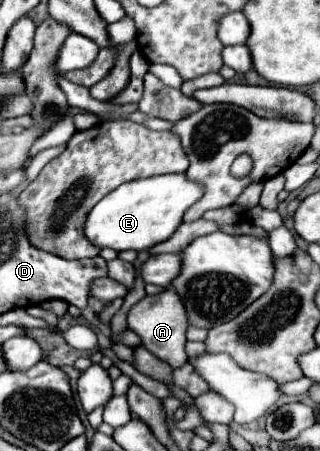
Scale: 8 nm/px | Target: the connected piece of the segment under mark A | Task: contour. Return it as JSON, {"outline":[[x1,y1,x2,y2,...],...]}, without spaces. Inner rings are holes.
{"outline":[[162,291,158,295,146,295,128,311,126,323,128,323,128,329,132,329,142,339,142,345,158,359,166,361,172,367,180,367,188,361,188,355,184,351,186,329,188,329,186,313,182,313,182,301,178,299,176,293]]}

